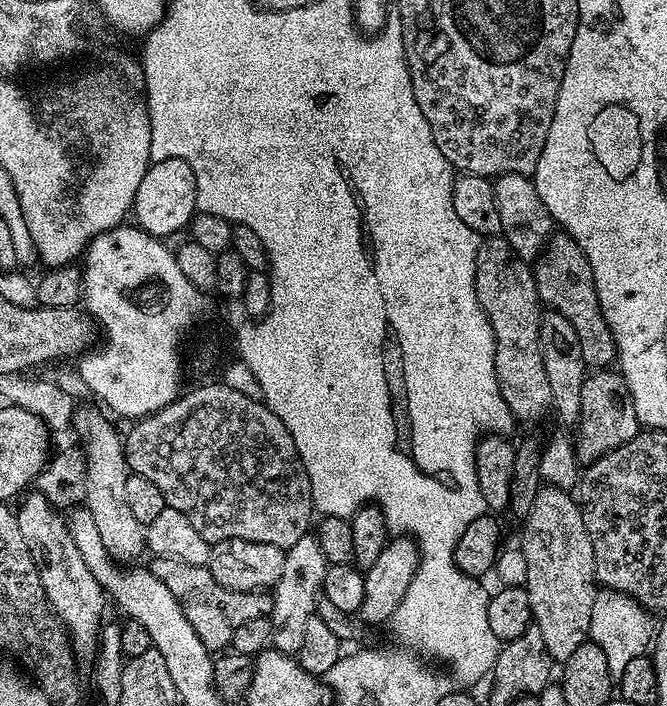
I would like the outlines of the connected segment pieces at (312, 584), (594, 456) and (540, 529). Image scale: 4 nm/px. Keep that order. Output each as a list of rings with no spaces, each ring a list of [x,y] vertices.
[[[312,534],[298,538],[294,546],[286,549],[284,557],[286,566],[282,566],[282,578],[278,578],[278,582],[271,589],[271,647],[280,652],[295,654],[302,646],[307,620],[316,615],[316,602],[324,586],[329,562],[319,540]]]
[[[596,370],[585,375],[582,382],[582,406],[574,431],[576,459],[584,466],[602,458],[602,454],[630,442],[642,431],[640,420],[628,401],[628,387],[624,385],[624,379],[620,377],[619,371]]]
[[[543,485],[522,525],[523,583],[528,589],[534,626],[542,634],[542,642],[546,642],[553,661],[563,662],[584,643],[592,624],[592,611],[598,608],[594,546],[586,534],[579,503],[562,488]]]

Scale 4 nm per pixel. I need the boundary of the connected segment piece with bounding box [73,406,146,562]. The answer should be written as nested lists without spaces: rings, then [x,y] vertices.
[[[77,407],[73,417],[74,431],[80,435],[79,443],[83,447],[86,462],[83,507],[94,518],[102,537],[102,546],[108,548],[108,553],[118,562],[136,562],[146,552],[146,528],[138,522],[138,518],[134,518],[126,499],[126,478],[130,469],[128,459],[124,457],[124,442],[121,433],[116,433],[115,426],[111,424],[113,421],[99,407],[96,408]]]

